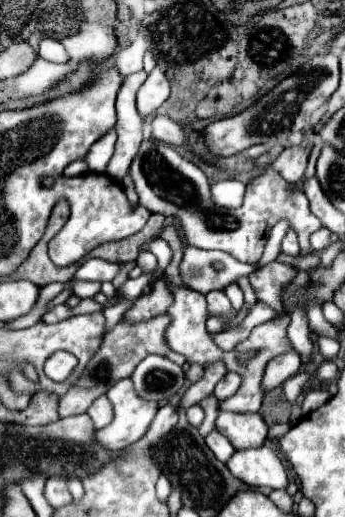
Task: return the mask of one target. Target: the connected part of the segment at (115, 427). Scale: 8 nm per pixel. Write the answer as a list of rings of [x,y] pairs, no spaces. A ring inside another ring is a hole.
[[[119,379],[107,391],[107,397],[113,403],[115,419],[107,427],[95,431],[95,443],[103,445],[107,451],[117,453],[147,433],[157,413],[157,403],[137,397],[129,379]]]

